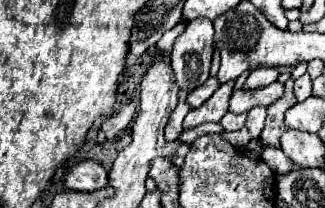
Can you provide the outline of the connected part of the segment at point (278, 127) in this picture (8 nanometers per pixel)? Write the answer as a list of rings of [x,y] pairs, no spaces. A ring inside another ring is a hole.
[[[292,79],[286,81],[286,91],[284,91],[284,97],[280,97],[280,101],[276,101],[276,105],[270,105],[268,107],[268,117],[266,117],[266,123],[264,123],[264,129],[262,129],[262,135],[260,135],[260,141],[264,145],[272,145],[272,147],[280,147],[280,137],[282,133],[288,129],[284,125],[284,113],[296,103],[296,97],[292,93]]]

